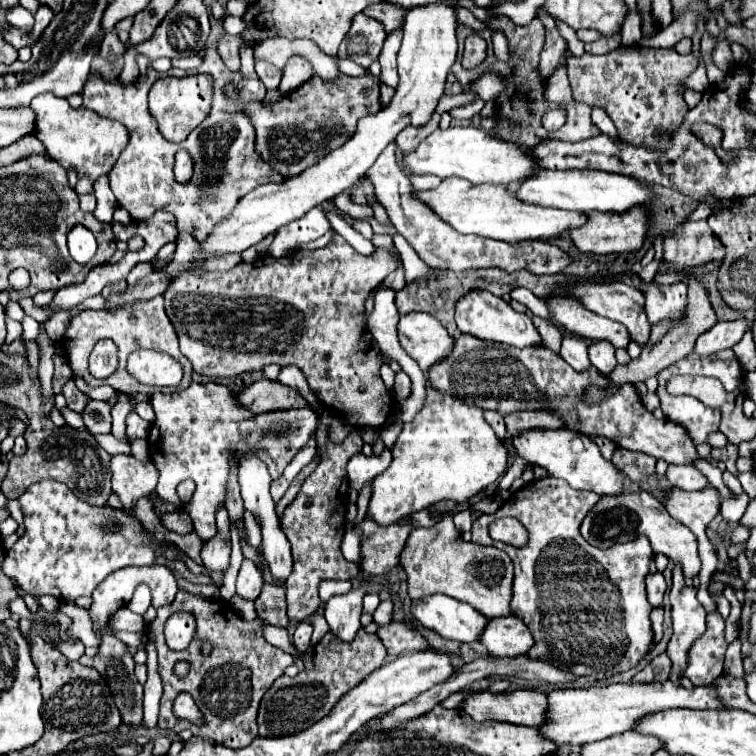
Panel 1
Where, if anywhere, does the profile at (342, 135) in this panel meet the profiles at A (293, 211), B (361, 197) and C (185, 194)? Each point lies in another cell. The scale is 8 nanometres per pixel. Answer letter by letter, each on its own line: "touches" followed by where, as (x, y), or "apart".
A: touches (341, 144)
B: apart
C: touches (253, 137)

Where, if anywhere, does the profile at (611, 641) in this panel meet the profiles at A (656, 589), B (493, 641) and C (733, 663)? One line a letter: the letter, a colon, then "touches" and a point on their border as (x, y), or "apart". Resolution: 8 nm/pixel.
A: touches (647, 592)
B: touches (528, 630)
C: apart

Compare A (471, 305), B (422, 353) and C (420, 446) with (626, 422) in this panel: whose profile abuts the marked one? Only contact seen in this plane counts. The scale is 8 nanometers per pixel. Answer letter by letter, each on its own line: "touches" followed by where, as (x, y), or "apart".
A: touches (499, 342)
B: touches (444, 357)
C: touches (455, 397)

